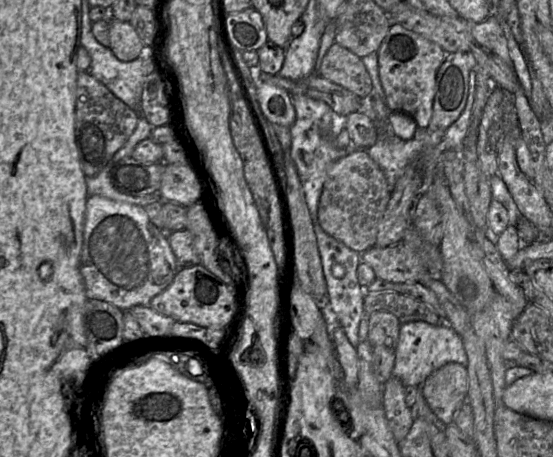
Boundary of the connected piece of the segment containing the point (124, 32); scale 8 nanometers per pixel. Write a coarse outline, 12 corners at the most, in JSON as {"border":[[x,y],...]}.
{"border":[[109,20],[109,49],[121,62],[145,44],[128,22]]}

